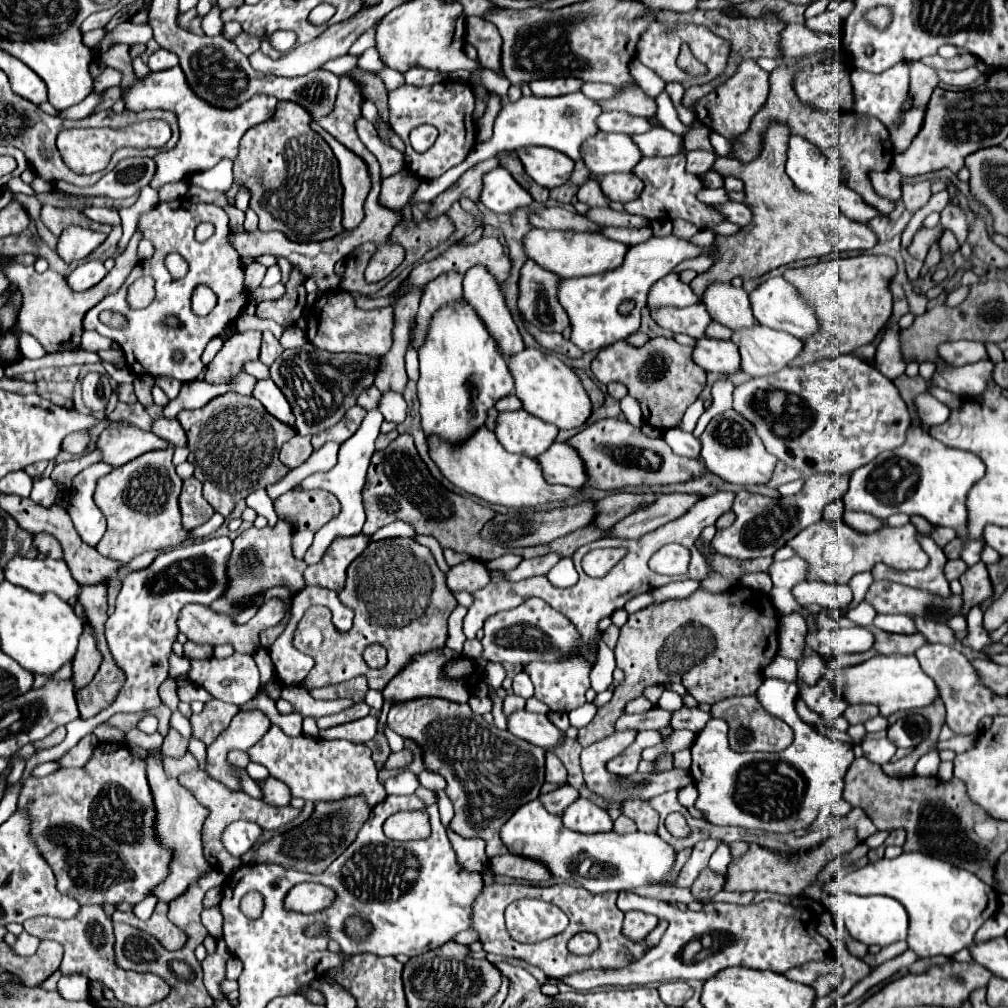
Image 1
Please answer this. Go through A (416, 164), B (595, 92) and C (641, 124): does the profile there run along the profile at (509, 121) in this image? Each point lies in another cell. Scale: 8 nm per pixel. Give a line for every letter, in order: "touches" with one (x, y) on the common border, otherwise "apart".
A: touches (451, 167)
B: touches (587, 97)
C: touches (596, 122)

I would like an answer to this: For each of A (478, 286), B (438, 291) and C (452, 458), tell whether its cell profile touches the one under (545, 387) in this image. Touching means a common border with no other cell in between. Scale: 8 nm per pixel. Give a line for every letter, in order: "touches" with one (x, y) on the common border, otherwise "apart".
A: touches (516, 352)
B: apart
C: apart

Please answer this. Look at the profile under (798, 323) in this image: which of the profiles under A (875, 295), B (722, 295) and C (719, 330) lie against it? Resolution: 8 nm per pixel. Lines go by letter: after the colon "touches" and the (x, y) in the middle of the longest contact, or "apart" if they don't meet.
A: touches (805, 304)
B: touches (750, 308)
C: apart

